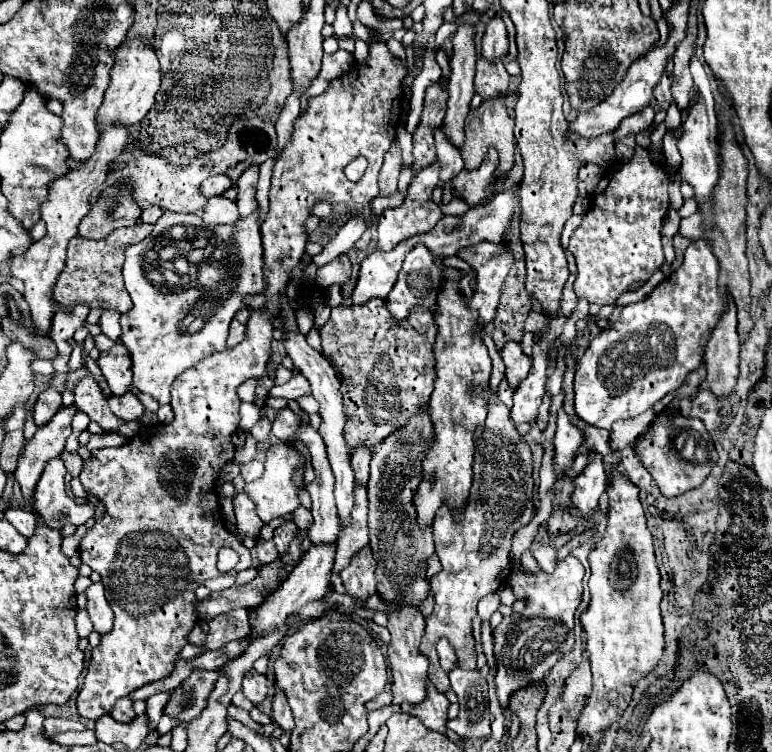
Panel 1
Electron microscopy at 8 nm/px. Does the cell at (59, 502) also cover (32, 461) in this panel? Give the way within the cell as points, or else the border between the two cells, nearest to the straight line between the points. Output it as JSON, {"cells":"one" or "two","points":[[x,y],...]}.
{"cells":"two","points":[[28,504],[32,500],[35,485],[37,485],[37,481],[41,478],[44,466],[50,460],[60,456]]}

